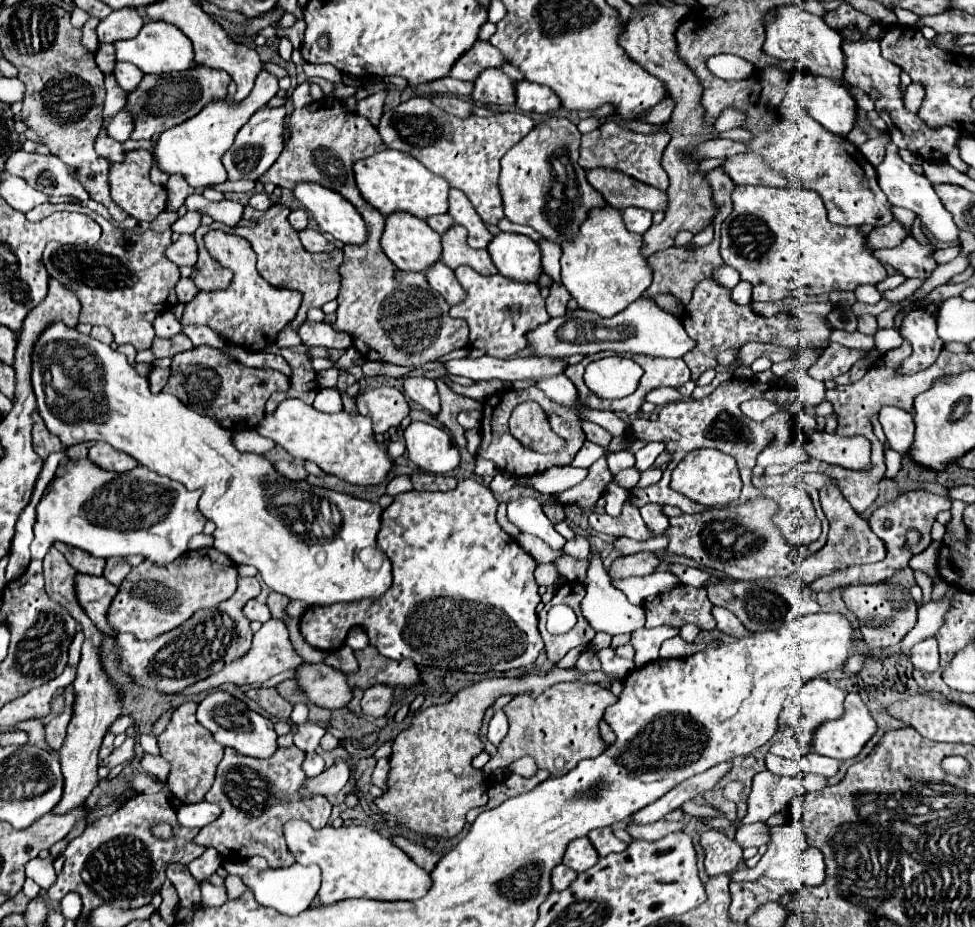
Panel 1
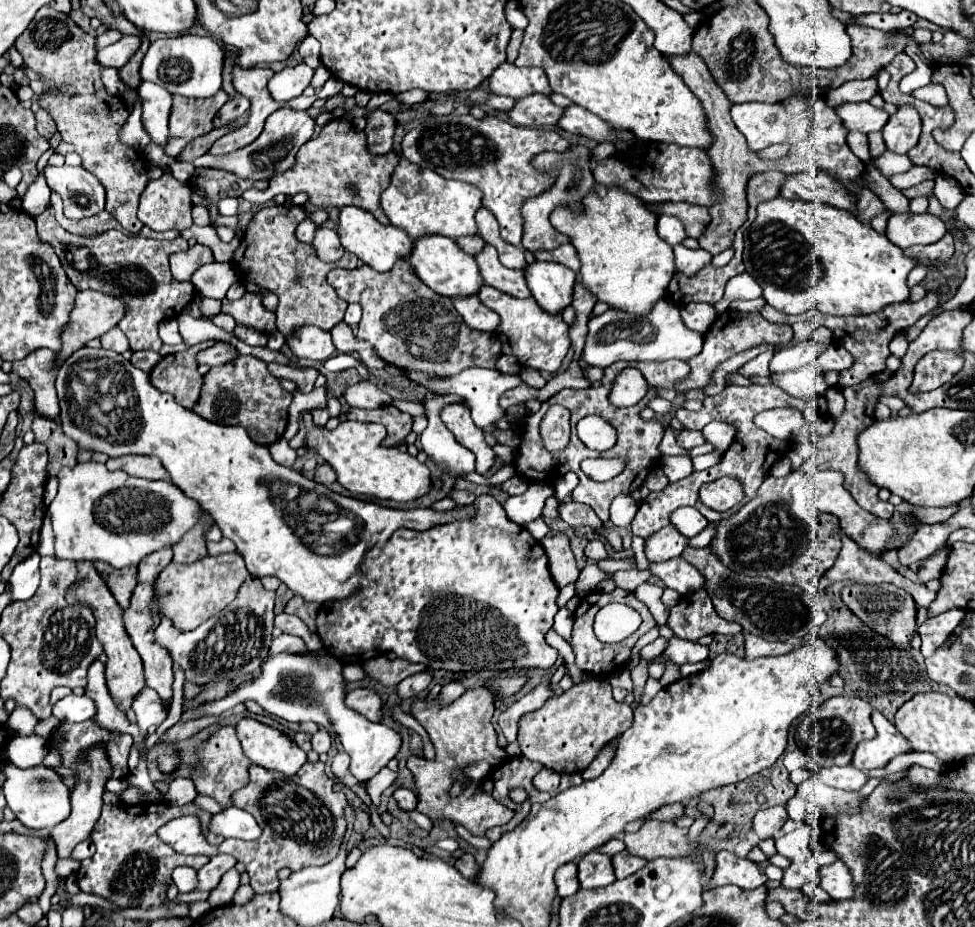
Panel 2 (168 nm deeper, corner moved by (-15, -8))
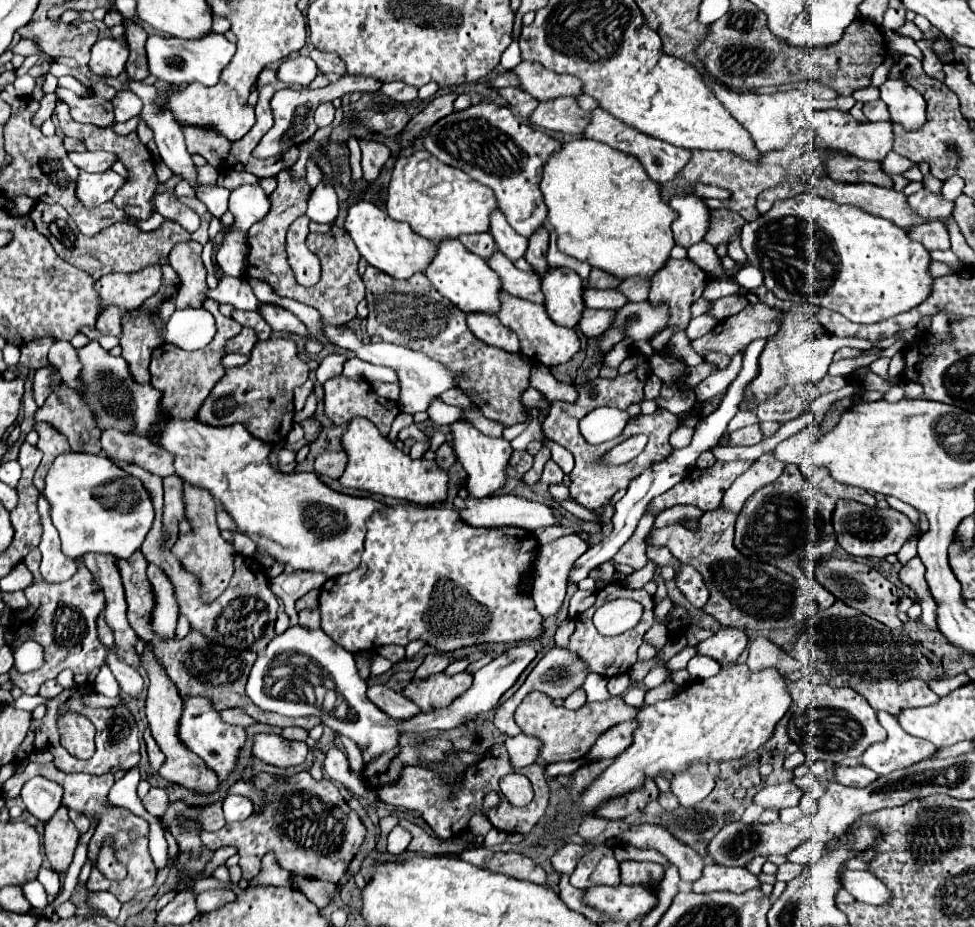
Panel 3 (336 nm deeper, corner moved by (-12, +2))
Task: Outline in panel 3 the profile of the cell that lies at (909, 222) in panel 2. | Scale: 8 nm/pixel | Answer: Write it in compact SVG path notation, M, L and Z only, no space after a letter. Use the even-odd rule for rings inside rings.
M920 189L918 193L908 197L908 207L914 215L918 215L924 221L944 219L950 217L954 211L954 203L946 201L940 193L930 193L928 189Z

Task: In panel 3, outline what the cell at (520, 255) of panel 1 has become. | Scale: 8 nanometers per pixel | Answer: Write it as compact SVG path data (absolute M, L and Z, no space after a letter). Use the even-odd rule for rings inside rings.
M550 267L542 273L544 307L552 321L564 327L576 327L584 309L582 279L568 267Z

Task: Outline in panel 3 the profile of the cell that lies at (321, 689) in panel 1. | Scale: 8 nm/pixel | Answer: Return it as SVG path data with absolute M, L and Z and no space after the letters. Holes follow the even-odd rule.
M370 685L366 693L368 693L368 699L378 709L388 713L392 719L410 719L412 715L420 713L420 709L410 699L406 699L404 695L392 691L386 685Z

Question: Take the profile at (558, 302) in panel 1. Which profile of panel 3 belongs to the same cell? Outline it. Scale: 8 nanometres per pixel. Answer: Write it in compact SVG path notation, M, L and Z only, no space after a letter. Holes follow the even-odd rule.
M590 271L588 277L588 287L590 289L616 289L620 285L620 279L612 279L612 275L604 273L604 271Z

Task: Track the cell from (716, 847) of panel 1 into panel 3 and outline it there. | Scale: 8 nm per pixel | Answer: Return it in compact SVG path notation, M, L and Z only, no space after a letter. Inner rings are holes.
M712 861L704 867L702 877L692 883L692 891L694 893L708 893L708 891L742 893L758 885L760 883L756 875L752 875L746 867L722 867Z

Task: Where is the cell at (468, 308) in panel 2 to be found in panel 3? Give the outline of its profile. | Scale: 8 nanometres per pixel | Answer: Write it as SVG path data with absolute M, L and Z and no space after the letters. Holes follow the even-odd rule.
M466 313L466 319L468 319L468 327L470 331L482 339L484 343L488 345L496 345L504 351L510 351L510 353L518 353L520 351L520 345L518 345L518 337L512 329L504 327L496 315L490 315L490 313Z

